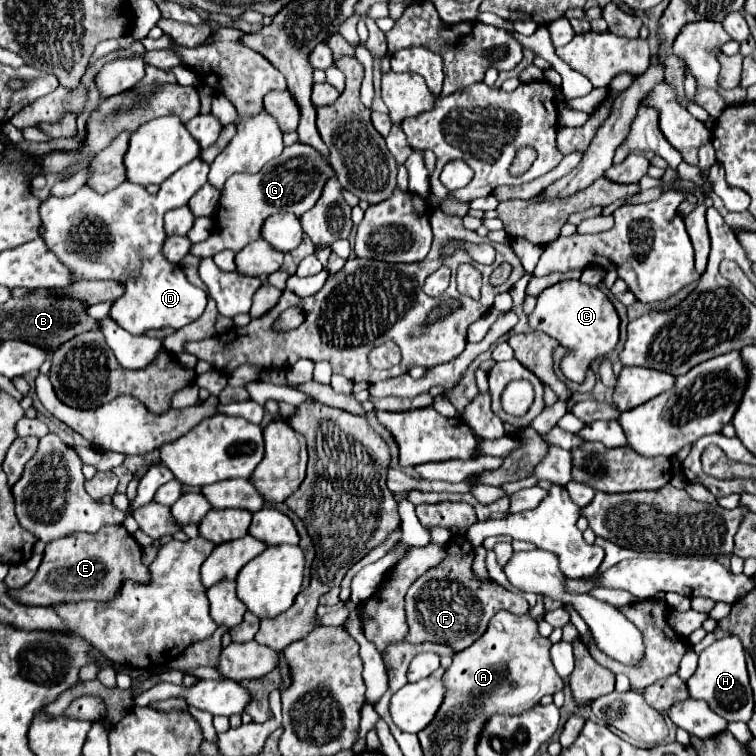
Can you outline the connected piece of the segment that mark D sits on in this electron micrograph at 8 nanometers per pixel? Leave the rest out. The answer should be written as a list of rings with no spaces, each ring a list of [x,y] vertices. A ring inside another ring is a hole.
[[[196,157],[192,163],[184,165],[180,171],[170,175],[162,185],[156,195],[150,195],[144,187],[132,185],[124,181],[120,187],[100,195],[92,191],[90,187],[78,189],[70,197],[54,197],[50,195],[46,201],[40,205],[40,219],[42,219],[42,239],[46,247],[60,259],[64,267],[68,267],[74,283],[78,281],[94,281],[94,279],[112,279],[120,285],[124,285],[124,295],[118,297],[112,307],[110,307],[110,319],[116,321],[122,329],[126,329],[132,335],[146,335],[150,329],[162,329],[162,327],[172,327],[180,329],[194,319],[198,319],[206,307],[206,291],[194,287],[180,265],[168,261],[162,253],[166,233],[164,233],[164,213],[170,209],[176,209],[180,205],[186,205],[190,197],[206,183],[210,165]]]

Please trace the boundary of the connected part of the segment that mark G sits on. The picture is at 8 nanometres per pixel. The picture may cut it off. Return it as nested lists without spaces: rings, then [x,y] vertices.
[[[304,143],[284,147],[282,155],[272,159],[272,163],[266,163],[260,175],[232,175],[224,185],[220,209],[214,215],[218,229],[206,241],[193,244],[190,253],[198,257],[212,257],[216,251],[222,249],[232,249],[234,253],[238,253],[244,245],[248,245],[248,241],[260,237],[260,227],[264,219],[272,213],[284,211],[300,217],[302,213],[312,209],[316,199],[320,197],[324,179],[328,179],[328,175],[334,175],[328,161],[316,149]]]

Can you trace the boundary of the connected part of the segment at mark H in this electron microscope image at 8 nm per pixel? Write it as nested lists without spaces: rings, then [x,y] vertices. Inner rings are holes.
[[[726,635],[714,641],[710,647],[706,647],[700,653],[696,673],[686,681],[686,685],[688,685],[688,693],[692,699],[706,701],[708,707],[720,717],[724,717],[726,721],[744,721],[744,723],[750,721],[754,701],[752,701],[752,689],[748,683],[744,647],[740,639]]]

